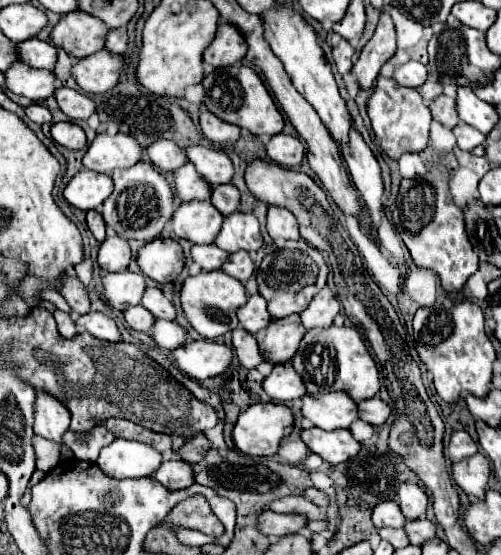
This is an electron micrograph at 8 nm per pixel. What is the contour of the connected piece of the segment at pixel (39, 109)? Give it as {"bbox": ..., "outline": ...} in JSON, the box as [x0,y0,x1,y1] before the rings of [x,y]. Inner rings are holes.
{"bbox":[25,104,51,124],"outline":[[[31,104],[31,106],[27,106],[27,108],[25,108],[25,114],[27,114],[29,120],[33,120],[33,122],[37,122],[37,124],[45,124],[45,122],[51,120],[51,112],[49,112],[45,106],[41,106],[41,104]]]}

